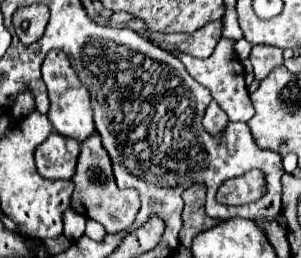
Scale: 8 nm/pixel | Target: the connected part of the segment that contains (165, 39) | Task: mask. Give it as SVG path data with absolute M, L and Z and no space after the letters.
M210 21L206 23L202 29L194 31L190 37L182 37L182 33L172 33L172 35L162 35L162 33L150 33L150 39L154 45L166 49L166 51L174 51L180 49L182 53L194 55L198 59L210 57L216 43L222 37L222 21Z

